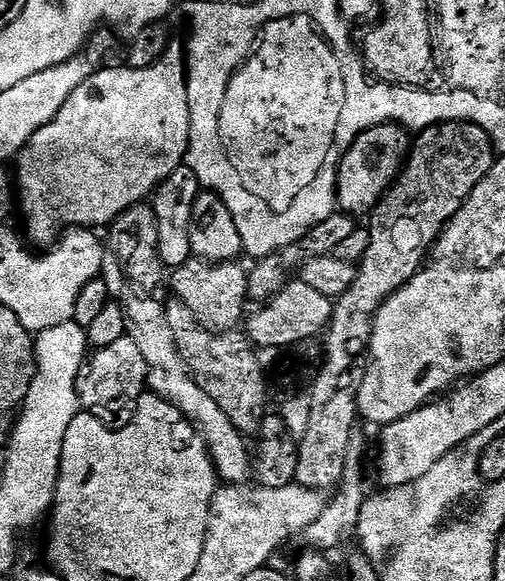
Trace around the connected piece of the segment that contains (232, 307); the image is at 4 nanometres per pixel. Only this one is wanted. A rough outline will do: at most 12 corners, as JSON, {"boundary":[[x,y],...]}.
{"boundary":[[241,261],[173,267],[173,297],[205,330],[241,327]]}

